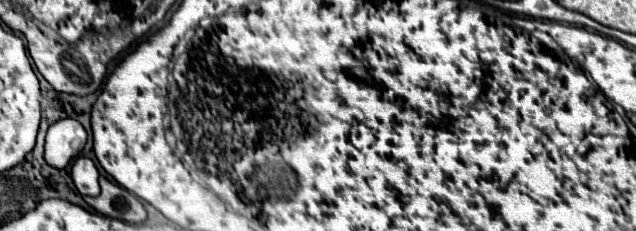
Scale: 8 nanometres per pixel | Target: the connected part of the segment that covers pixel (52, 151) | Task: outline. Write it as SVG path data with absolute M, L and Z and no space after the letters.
M74 119L56 121L46 135L46 151L44 159L54 169L68 169L70 163L82 153L86 147L88 133Z

